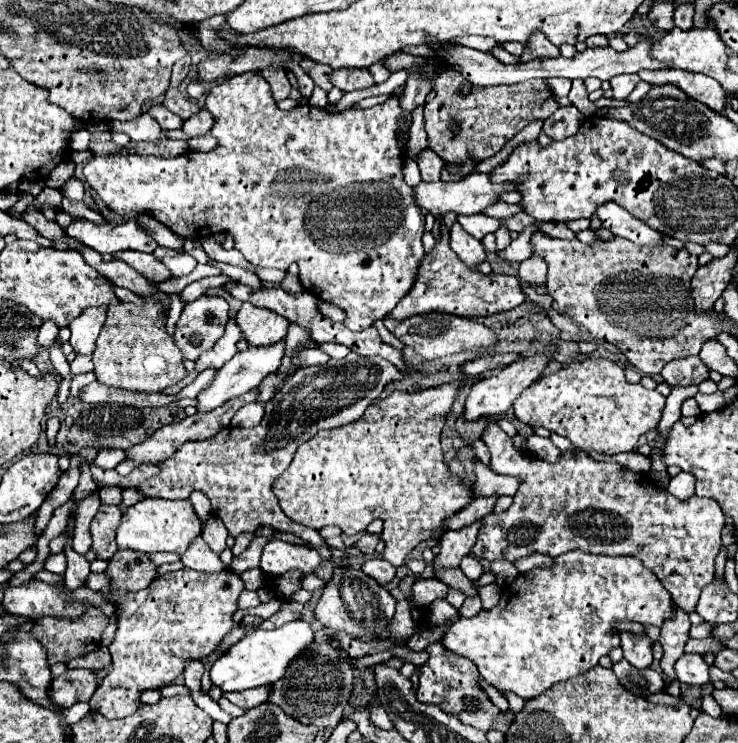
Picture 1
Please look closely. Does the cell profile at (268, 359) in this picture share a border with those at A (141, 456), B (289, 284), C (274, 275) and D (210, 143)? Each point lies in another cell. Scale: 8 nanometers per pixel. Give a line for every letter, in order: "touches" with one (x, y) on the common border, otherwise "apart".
A: touches (226, 401)
B: apart
C: apart
D: apart

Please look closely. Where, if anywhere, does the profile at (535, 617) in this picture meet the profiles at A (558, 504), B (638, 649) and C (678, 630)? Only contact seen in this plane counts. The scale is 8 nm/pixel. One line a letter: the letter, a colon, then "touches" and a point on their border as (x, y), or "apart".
A: touches (623, 555)
B: touches (619, 638)
C: touches (668, 617)

